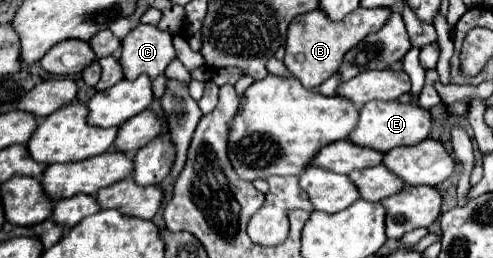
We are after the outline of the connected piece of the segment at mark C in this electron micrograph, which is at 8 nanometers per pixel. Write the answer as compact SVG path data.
M139 24L131 30L121 42L119 64L127 80L135 80L141 74L147 74L155 80L165 72L169 62L175 58L173 36L159 30L157 26Z

